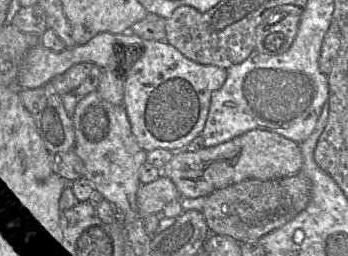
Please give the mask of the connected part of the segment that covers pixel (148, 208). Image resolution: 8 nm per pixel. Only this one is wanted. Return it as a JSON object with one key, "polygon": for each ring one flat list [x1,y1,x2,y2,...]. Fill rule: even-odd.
{"polygon":[[160,175,155,181,142,184,137,192,137,208,142,219,149,215,161,215,170,202,180,200,175,184,166,176]]}

